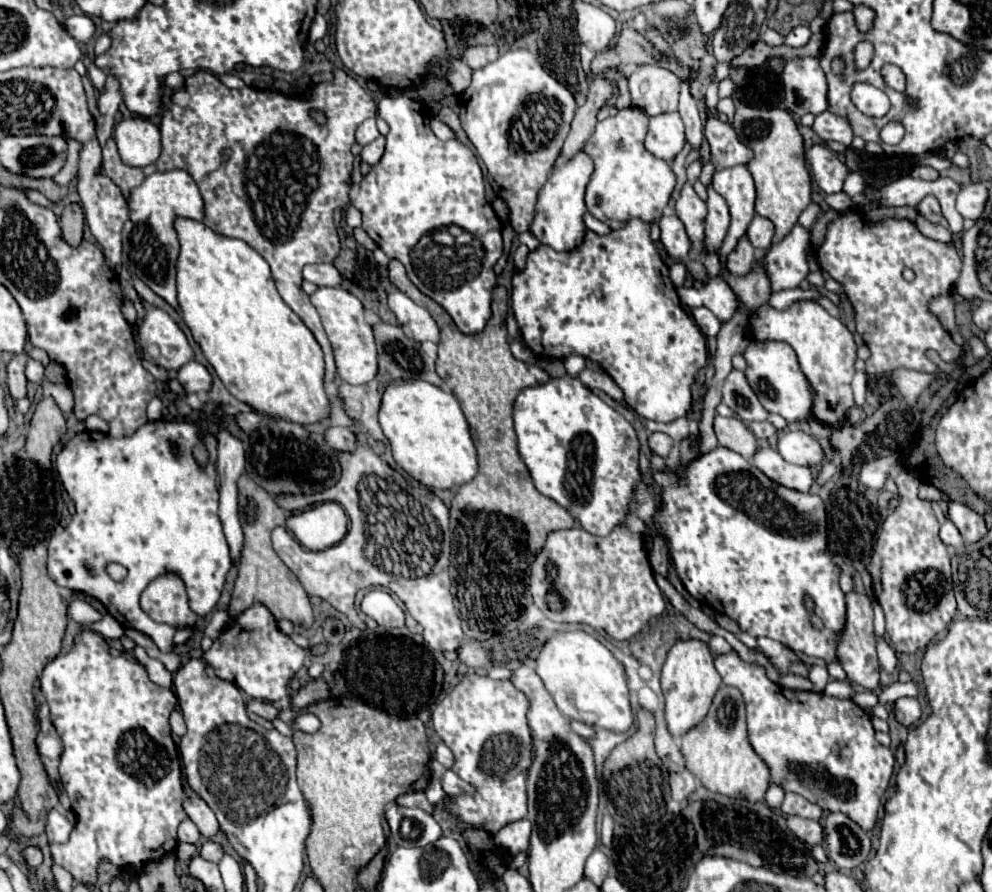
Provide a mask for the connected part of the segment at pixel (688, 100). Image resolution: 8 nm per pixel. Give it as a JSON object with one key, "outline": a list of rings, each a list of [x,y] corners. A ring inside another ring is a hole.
{"outline":[[[680,80],[680,106],[678,112],[682,116],[682,122],[686,126],[686,140],[692,144],[694,150],[700,150],[702,144],[702,120],[698,114],[698,106],[696,100],[690,94],[690,82],[682,82]]]}

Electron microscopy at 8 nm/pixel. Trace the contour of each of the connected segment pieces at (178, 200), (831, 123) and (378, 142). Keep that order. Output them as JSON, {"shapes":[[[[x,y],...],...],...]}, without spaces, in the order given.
{"shapes":[[[[168,170],[150,174],[140,186],[130,190],[128,208],[130,218],[122,230],[122,248],[126,256],[126,268],[144,280],[158,296],[162,296],[172,308],[178,308],[176,300],[176,258],[178,258],[178,238],[174,232],[174,218],[186,216],[202,220],[202,198],[196,182],[184,170]]],[[[828,110],[816,116],[812,130],[814,130],[824,142],[836,140],[836,142],[842,142],[844,146],[850,146],[850,142],[852,142],[852,138],[854,138],[850,124],[848,124],[844,118],[838,118],[836,114],[832,114],[832,112],[828,112]]],[[[380,135],[374,142],[370,142],[370,144],[366,144],[364,148],[362,148],[362,160],[366,162],[366,164],[370,164],[370,166],[374,166],[380,158],[382,158],[382,154],[384,154],[384,144],[386,144],[386,140],[384,140],[384,136]]]]}

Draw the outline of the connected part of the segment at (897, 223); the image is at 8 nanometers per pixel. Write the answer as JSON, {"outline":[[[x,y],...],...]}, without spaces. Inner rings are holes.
{"outline":[[[850,208],[850,212],[838,216],[836,220],[832,220],[832,222],[828,224],[826,238],[824,238],[822,246],[820,246],[818,252],[816,252],[816,260],[818,260],[818,264],[820,264],[820,268],[822,268],[824,272],[828,272],[834,280],[838,280],[838,282],[844,286],[844,292],[846,292],[846,296],[848,296],[848,300],[850,300],[850,304],[852,304],[852,308],[854,308],[856,332],[864,338],[866,346],[870,348],[870,358],[866,360],[866,372],[868,372],[868,374],[892,374],[892,372],[898,370],[898,368],[906,368],[906,370],[916,370],[916,372],[934,374],[936,378],[946,378],[946,376],[958,372],[958,370],[964,366],[964,356],[966,356],[964,346],[958,346],[958,344],[952,340],[952,336],[948,334],[948,330],[942,326],[940,318],[938,318],[936,314],[930,312],[930,300],[936,298],[936,296],[950,294],[950,288],[952,288],[954,282],[958,280],[958,274],[960,274],[960,268],[962,268],[962,258],[960,258],[960,254],[958,254],[954,242],[938,242],[938,240],[926,238],[926,236],[916,228],[916,224],[910,222],[910,220],[906,220],[906,218],[886,218],[886,220],[880,220],[880,222],[870,222],[870,220],[864,216],[864,212],[862,212],[860,208]],[[904,268],[910,268],[910,270],[914,272],[914,278],[912,278],[912,280],[906,280],[906,278],[904,278]],[[928,348],[936,350],[944,362],[952,362],[952,364],[956,364],[956,368],[954,368],[950,374],[942,374],[942,372],[938,372],[938,366],[926,358],[926,350],[928,350]]]}

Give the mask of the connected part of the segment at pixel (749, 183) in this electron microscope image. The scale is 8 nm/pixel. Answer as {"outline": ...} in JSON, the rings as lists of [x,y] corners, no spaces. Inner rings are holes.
{"outline":[[[734,166],[718,170],[712,178],[712,188],[726,200],[730,208],[730,230],[724,238],[724,244],[718,252],[720,268],[724,270],[726,256],[734,250],[738,240],[744,236],[750,220],[754,218],[754,180],[750,178],[750,172],[746,166]]]}

